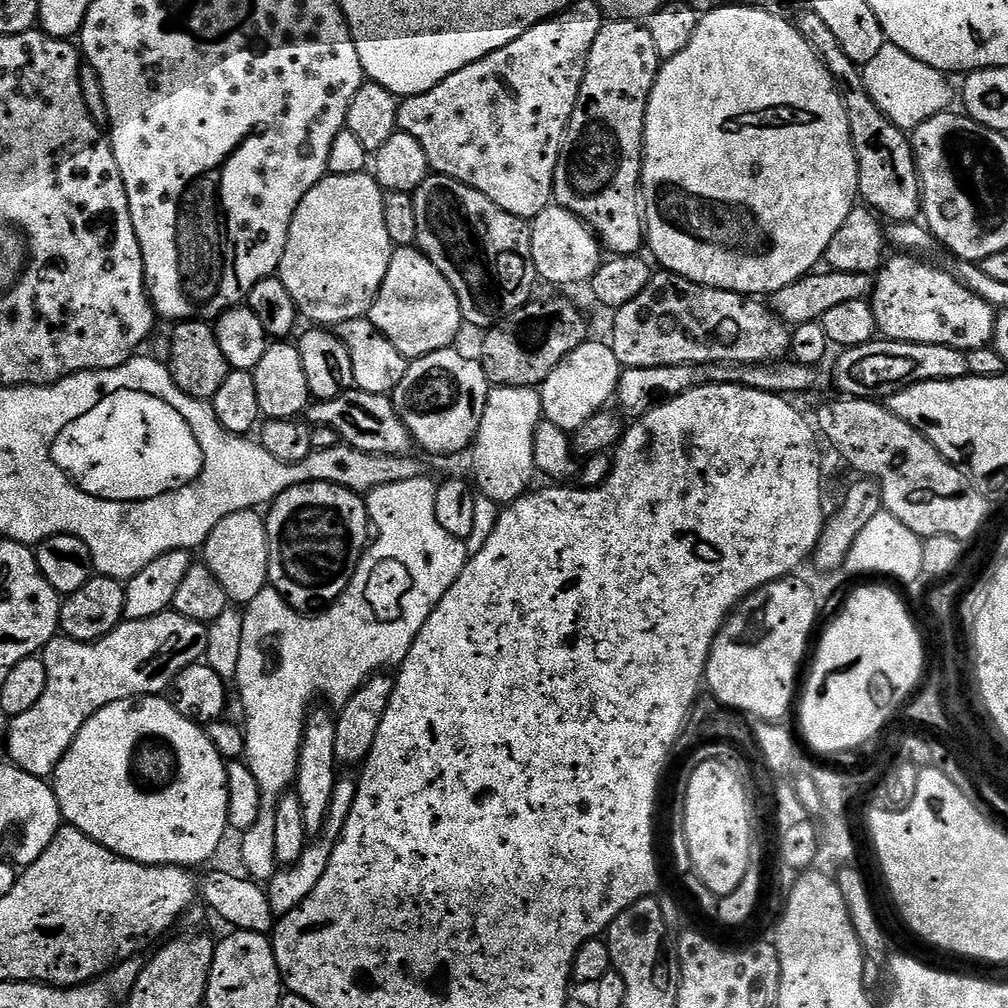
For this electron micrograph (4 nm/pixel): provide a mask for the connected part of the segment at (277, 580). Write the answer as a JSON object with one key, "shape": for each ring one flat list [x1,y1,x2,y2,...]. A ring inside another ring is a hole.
{"shape":[[303,484,302,486,294,486,290,490,286,490,280,497,272,501,266,512,264,525,268,535,268,583,271,587,278,590,278,594,282,594,282,598,291,608,295,608,301,614,307,613,309,610,323,609,325,606,333,604,344,593,346,586,352,581,357,564,364,557,364,549,370,543,370,521,368,519,368,506,365,497,337,484]]}

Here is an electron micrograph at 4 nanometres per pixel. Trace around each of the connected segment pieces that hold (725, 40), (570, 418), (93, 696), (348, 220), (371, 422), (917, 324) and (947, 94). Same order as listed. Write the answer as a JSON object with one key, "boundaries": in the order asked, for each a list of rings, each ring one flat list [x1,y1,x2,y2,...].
{"boundaries":[[[747,3,728,4,714,9,712,12,703,13,699,17,693,37,689,44,680,53,665,59,660,65,660,72,656,75,656,81,652,87,652,93,648,99,648,109,644,119,644,165,640,171,640,191,642,193,642,219,646,229,646,248,656,255,655,263,661,269,678,274,682,278,692,280,696,284,702,284,706,288,721,288,731,292,741,292,743,296,753,298,768,298,772,293,782,290,782,286,790,286,795,280,800,280,803,276,809,275,817,267,816,263,824,260,824,252,830,246,830,238,838,234,838,226,846,222,848,215,853,208,857,207,860,196,860,175,858,174,858,162,856,161,856,151,854,142,850,134,850,118,846,114,846,106,836,89,834,78,826,70,826,66,816,57,816,51,802,38,802,34,797,30,795,23,791,19,783,20,780,14,767,8,750,8]],[[595,338,585,341,552,371,540,386,545,421,569,434,582,428,590,417,607,405,605,403,608,400,610,402,613,399,621,371,622,365,609,343,598,342]],[[175,610,145,620,124,620,113,632,106,634,101,640,95,640,92,644,71,640,69,636,58,634,42,650,48,679,42,698,38,698,38,703,30,706,26,714,11,717,9,724,12,725,8,728,7,759,30,775,51,777,64,755,70,750,74,738,90,717,114,702,167,693,182,671,191,664,199,664,205,659,207,634,208,629,205,625,186,618]],[[363,171,358,174,346,174,345,176,325,175,324,179,318,181,314,186,314,190,310,190,310,194,306,194,306,198,302,198,302,202,290,222,290,234,286,238,286,250,282,254,282,262,278,269,278,275,280,281,286,286,286,290,290,290,290,298,294,298,297,313,303,319,305,316,306,319,313,320,311,322,313,325,335,326,347,320,358,320,369,315,374,298,386,278,386,270,390,270,390,258,394,251,390,233,386,231,386,214,382,214,384,193,385,191,377,182,375,175]],[[349,390,333,400,313,403,306,413,306,420,309,425,317,428,334,430,334,434,338,434,343,443,372,456,407,456,414,448,410,430,406,430,388,396]],[[916,254,885,259,874,276,870,303,881,337,907,344,948,344,963,353,991,345,996,312,975,296,951,271,943,272]],[[884,43,870,58,870,62,863,65,864,89,868,97,882,110,882,114,891,124,911,130,922,126,930,118,940,112,949,111,952,100,952,88,948,85,949,77,936,68,926,66,926,62,918,62,906,50,893,44]]]}

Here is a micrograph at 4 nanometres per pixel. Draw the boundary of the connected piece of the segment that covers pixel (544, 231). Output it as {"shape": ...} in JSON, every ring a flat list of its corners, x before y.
{"shape":[[559,206,542,210,530,224,532,230,532,257,536,275,548,284,584,284,600,269,602,245,595,232,581,222,573,212]]}

